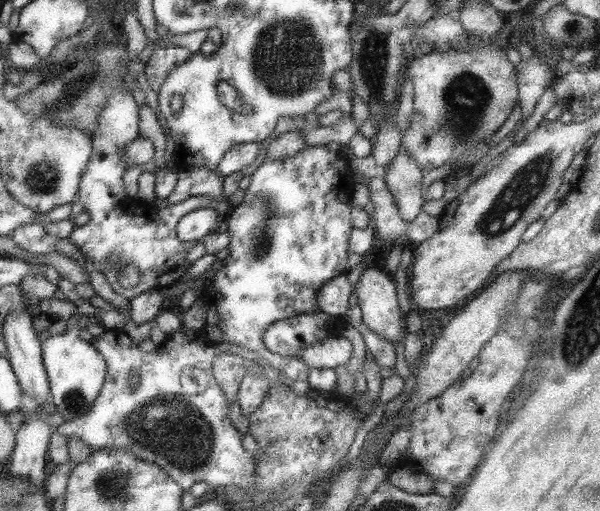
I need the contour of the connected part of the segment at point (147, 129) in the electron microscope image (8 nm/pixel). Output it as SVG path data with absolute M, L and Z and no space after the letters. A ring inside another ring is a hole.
M147 105L139 106L139 136L143 136L151 140L155 148L154 159L149 167L157 172L157 169L171 169L178 171L179 167L174 161L165 160L165 140L164 129L160 126L155 112Z

